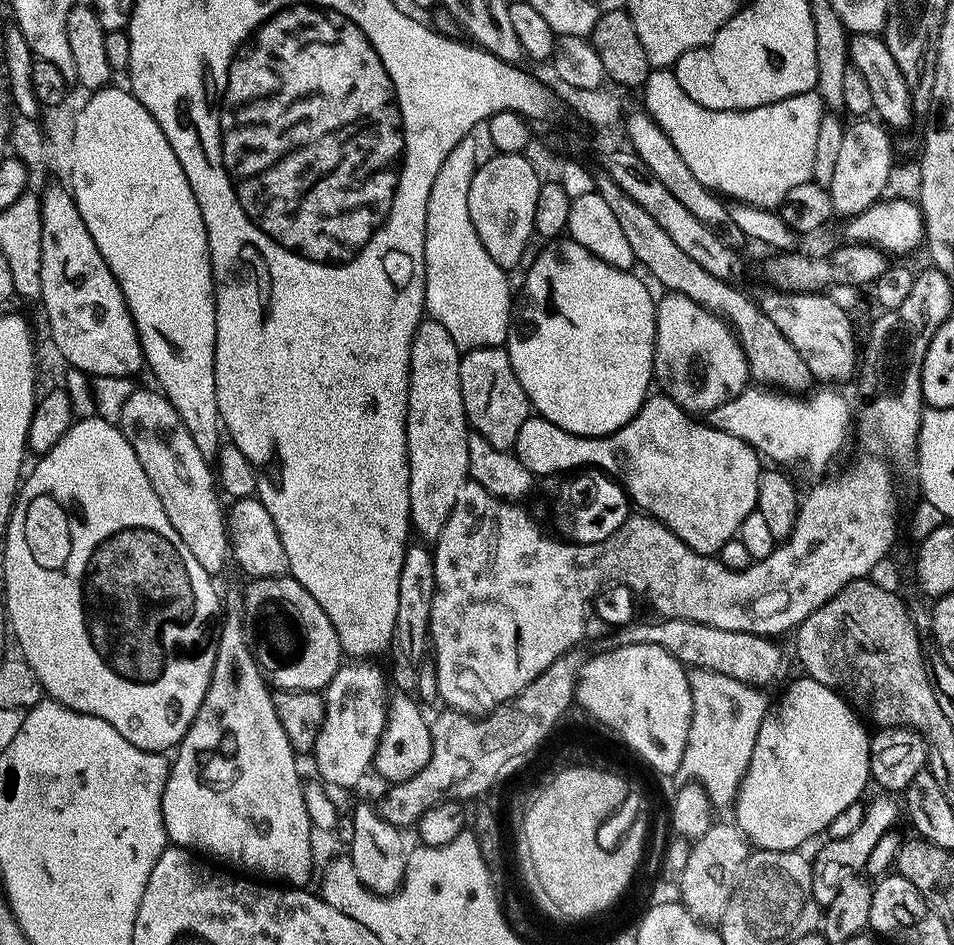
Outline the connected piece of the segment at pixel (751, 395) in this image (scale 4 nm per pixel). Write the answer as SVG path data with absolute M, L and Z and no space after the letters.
M749 386L742 395L707 413L706 423L709 428L742 438L761 457L769 456L776 463L773 465L805 464L812 472L824 472L847 446L848 435L853 435L854 412L852 416L847 398L840 393L843 391L832 386L821 388L821 392L813 391L807 398L797 398L764 386Z

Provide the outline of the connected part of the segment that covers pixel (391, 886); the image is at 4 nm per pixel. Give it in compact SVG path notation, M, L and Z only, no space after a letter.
M368 802L363 803L353 809L353 812L355 811L352 822L354 834L348 858L352 861L358 878L369 890L378 896L395 895L403 887L409 870L405 833L393 826L392 823L386 822L377 807Z

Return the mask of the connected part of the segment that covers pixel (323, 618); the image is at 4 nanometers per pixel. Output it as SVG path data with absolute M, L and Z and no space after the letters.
M291 575L277 580L252 580L249 585L242 611L248 623L248 642L260 671L266 674L271 687L281 692L323 693L346 660L340 635L326 610Z

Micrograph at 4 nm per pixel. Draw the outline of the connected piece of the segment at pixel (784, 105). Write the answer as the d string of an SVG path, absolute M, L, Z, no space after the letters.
M656 70L644 85L642 95L643 107L648 115L656 119L670 142L674 142L678 154L682 154L682 162L690 166L694 178L698 178L706 190L721 197L724 195L740 200L741 205L776 210L787 201L791 192L798 190L798 186L813 179L819 128L826 115L826 105L818 94L786 98L777 104L749 112L711 112L698 106L698 102L694 102L694 98L690 98L690 94L678 86L675 71Z

